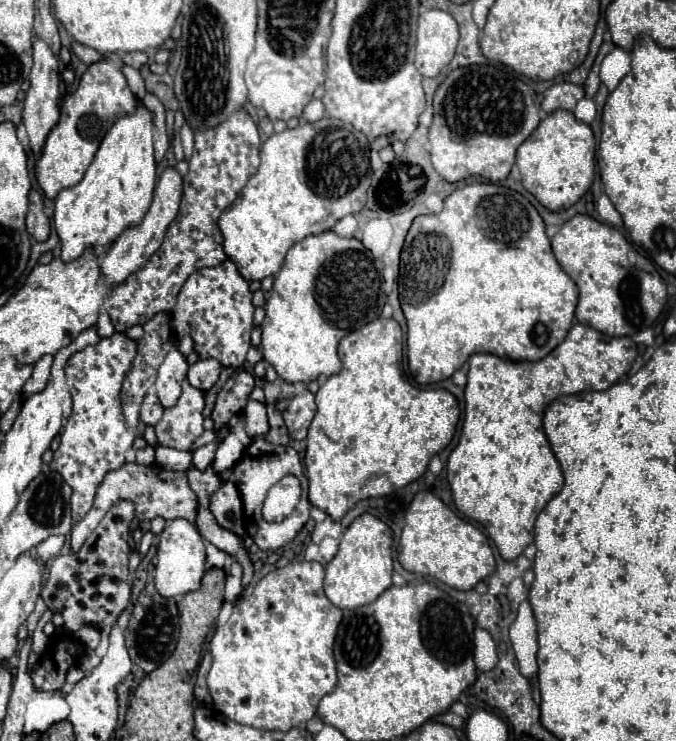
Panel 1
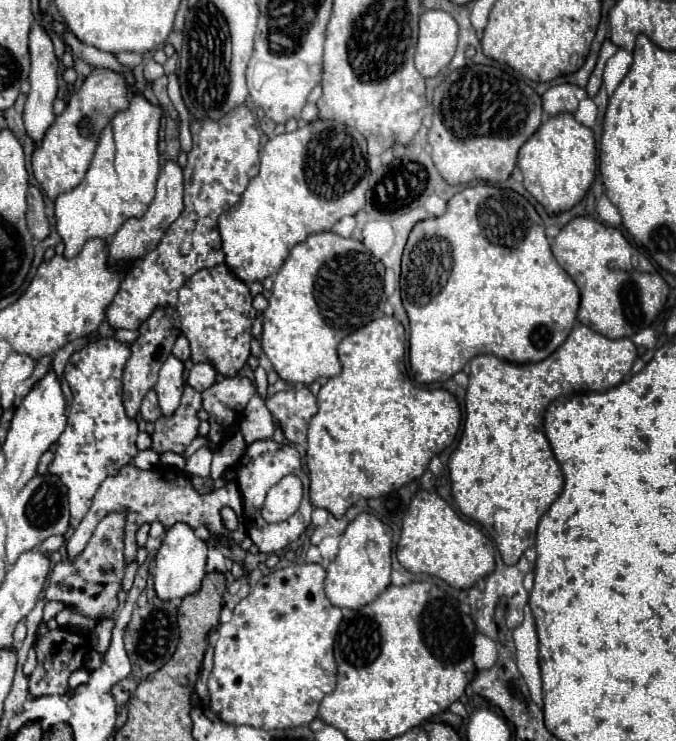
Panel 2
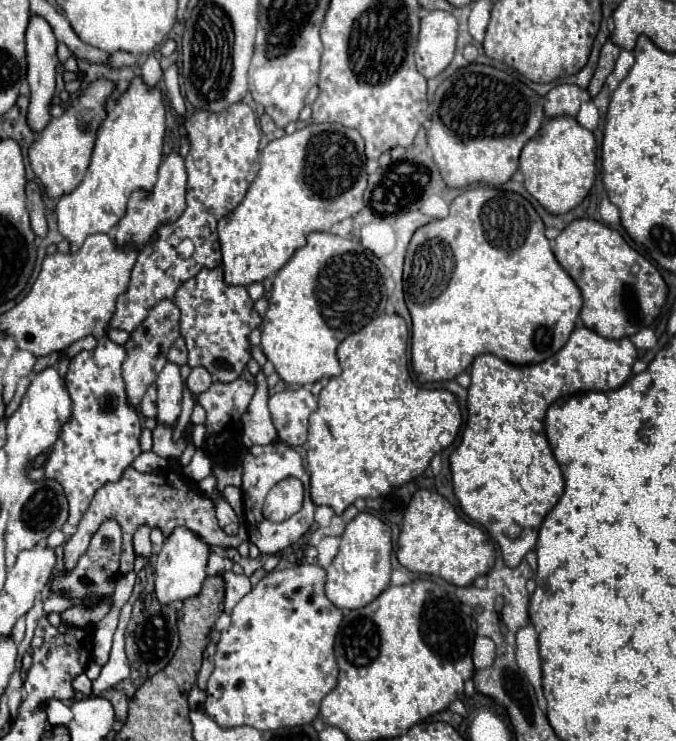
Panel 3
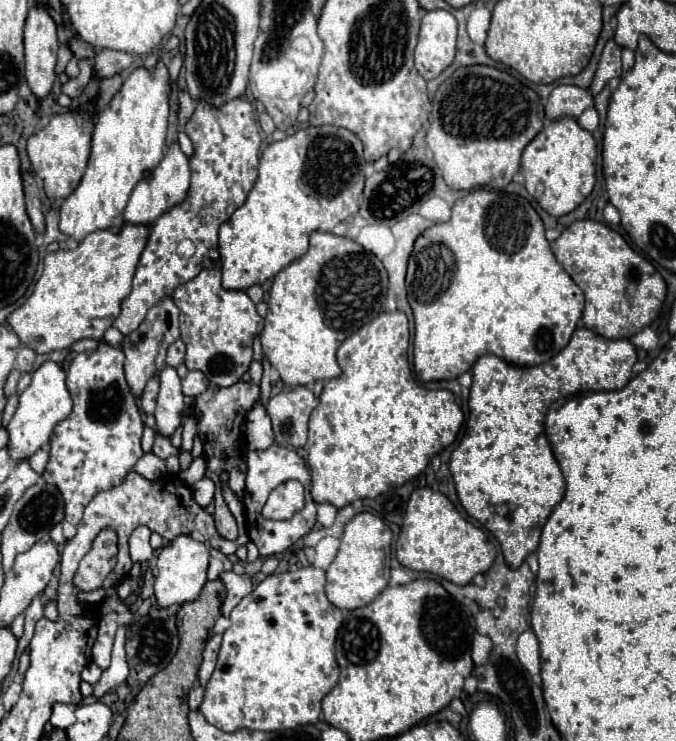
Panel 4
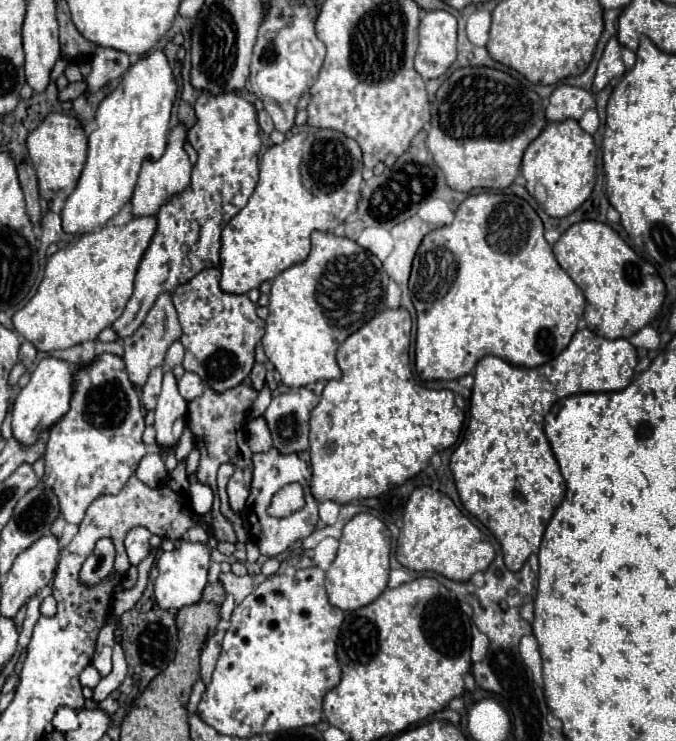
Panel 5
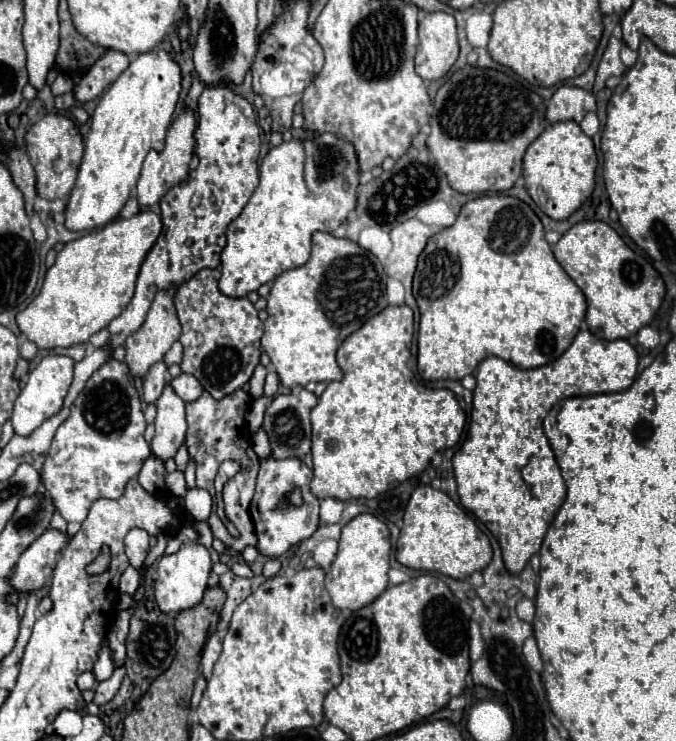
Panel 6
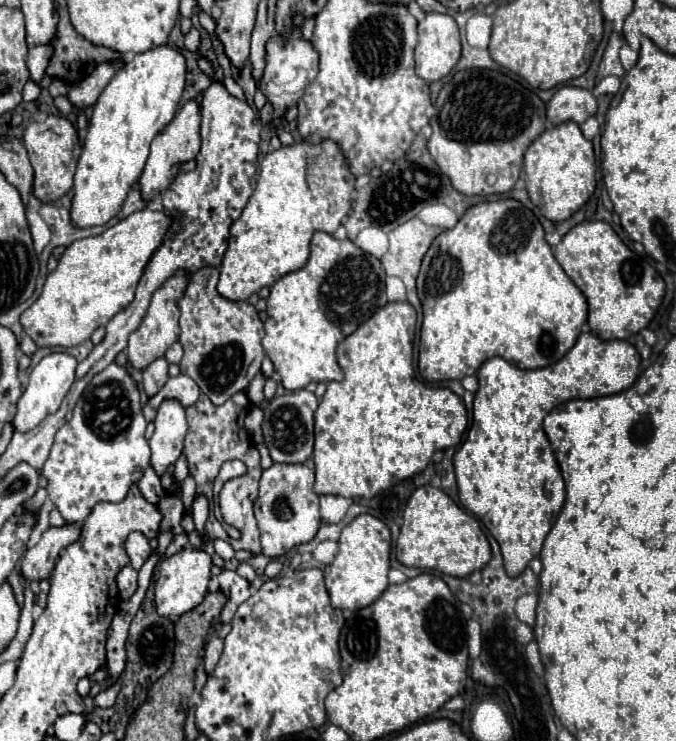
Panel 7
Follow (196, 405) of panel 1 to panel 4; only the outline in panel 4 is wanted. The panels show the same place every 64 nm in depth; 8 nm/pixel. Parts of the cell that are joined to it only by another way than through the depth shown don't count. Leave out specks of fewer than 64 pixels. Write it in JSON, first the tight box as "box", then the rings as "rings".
{"box":[152,434,180,458],"rings":[[[156,434],[156,442],[154,442],[154,448],[152,448],[152,452],[156,454],[156,456],[160,456],[160,458],[168,458],[168,456],[178,456],[180,454],[180,450],[178,448],[174,448],[172,444],[170,444],[170,440],[168,438],[162,438],[162,436],[158,436]]]}

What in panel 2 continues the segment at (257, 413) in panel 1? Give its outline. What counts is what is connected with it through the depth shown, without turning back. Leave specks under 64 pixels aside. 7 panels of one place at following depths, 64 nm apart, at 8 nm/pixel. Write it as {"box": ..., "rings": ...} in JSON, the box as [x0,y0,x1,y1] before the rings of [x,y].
{"box":[240,366,276,444],"rings":[[[262,366],[254,370],[254,378],[256,378],[256,394],[250,398],[240,422],[240,432],[246,444],[252,444],[256,440],[270,440],[276,430],[274,420],[266,408],[268,382],[266,382],[266,372]]]}

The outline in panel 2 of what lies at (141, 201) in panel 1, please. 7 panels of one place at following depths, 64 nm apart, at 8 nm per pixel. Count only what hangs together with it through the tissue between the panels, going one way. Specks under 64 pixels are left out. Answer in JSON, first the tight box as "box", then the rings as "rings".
{"box":[55,92,162,258],"rings":[[[136,92],[130,96],[128,108],[116,112],[102,130],[84,180],[55,200],[56,230],[66,244],[66,258],[74,258],[86,240],[108,238],[116,234],[126,218],[146,212],[155,196],[160,170],[160,120],[162,108],[148,102],[142,92]]]}

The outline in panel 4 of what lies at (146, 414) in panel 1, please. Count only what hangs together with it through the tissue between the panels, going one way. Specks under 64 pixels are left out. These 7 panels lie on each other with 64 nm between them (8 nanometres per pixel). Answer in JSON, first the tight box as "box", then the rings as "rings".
{"box":[140,374,160,414],"rings":[[[154,374],[154,376],[148,380],[148,384],[146,384],[146,388],[144,388],[142,396],[140,396],[140,406],[142,406],[142,410],[144,410],[146,414],[152,414],[152,412],[154,412],[154,408],[156,408],[158,388],[160,388],[158,374]]]}

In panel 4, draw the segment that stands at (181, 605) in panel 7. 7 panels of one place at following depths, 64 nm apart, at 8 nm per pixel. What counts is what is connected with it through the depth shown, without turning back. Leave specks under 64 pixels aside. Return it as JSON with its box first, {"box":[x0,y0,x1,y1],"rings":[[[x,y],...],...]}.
{"box":[154,536,208,608],"rings":[[[176,536],[172,540],[170,546],[162,548],[160,556],[158,556],[158,576],[154,582],[154,594],[156,594],[156,602],[162,608],[168,608],[172,604],[184,604],[184,602],[192,602],[198,600],[204,584],[206,584],[206,570],[208,570],[208,548],[204,542],[198,542],[190,536]]]}

